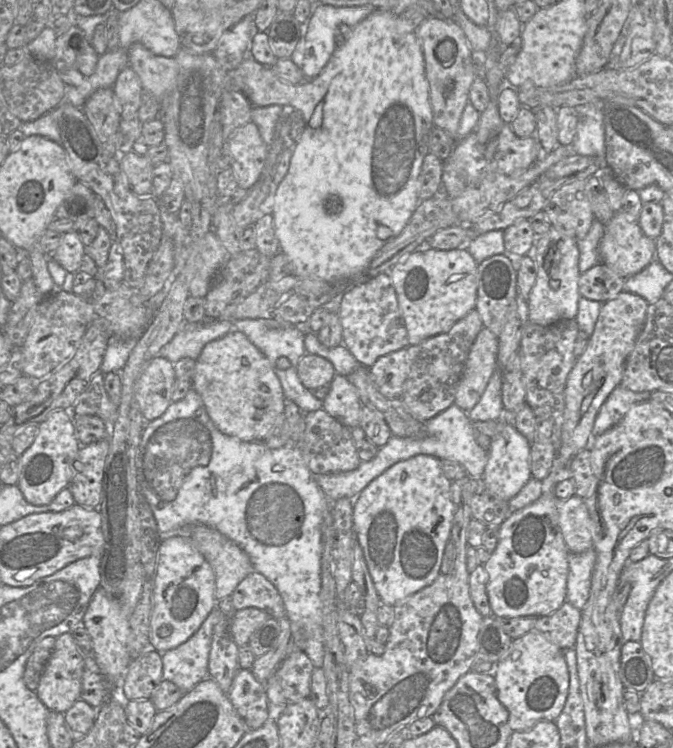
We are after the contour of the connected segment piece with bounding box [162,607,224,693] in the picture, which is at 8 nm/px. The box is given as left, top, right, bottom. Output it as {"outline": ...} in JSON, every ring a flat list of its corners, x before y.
{"outline":[[214,607,193,636,178,647,162,653,163,680,174,683,187,693,209,674,213,629,222,616,224,614,220,609]]}

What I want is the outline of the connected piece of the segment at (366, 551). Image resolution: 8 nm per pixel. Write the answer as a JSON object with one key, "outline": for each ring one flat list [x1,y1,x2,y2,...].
{"outline":[[419,454,389,467,354,499,355,537,384,603,394,606,430,585,440,574,444,550,451,538,451,483,438,458]]}

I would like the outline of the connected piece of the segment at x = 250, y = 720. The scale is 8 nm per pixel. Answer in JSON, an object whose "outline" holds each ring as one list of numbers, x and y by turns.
{"outline":[[239,669,227,693,248,730,256,730,269,719,265,683,259,682,252,671]]}

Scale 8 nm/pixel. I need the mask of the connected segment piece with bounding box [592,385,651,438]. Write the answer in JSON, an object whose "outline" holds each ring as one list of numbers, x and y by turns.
{"outline":[[616,387,601,406,592,430,592,438,602,435,618,424,634,404,651,399,650,392,633,392]]}

